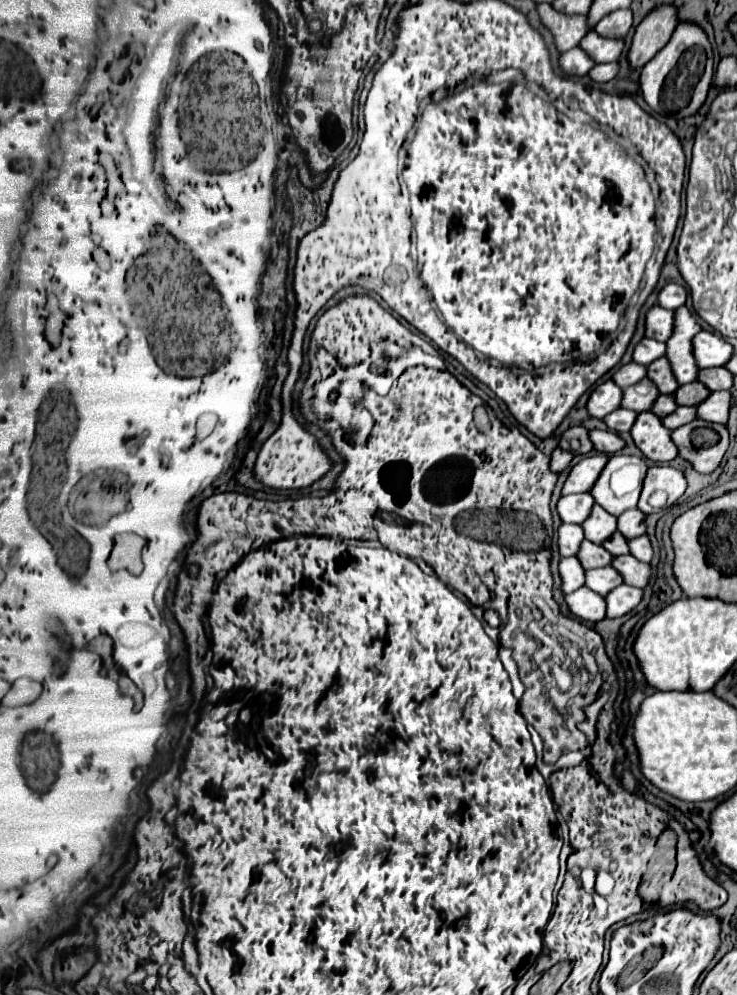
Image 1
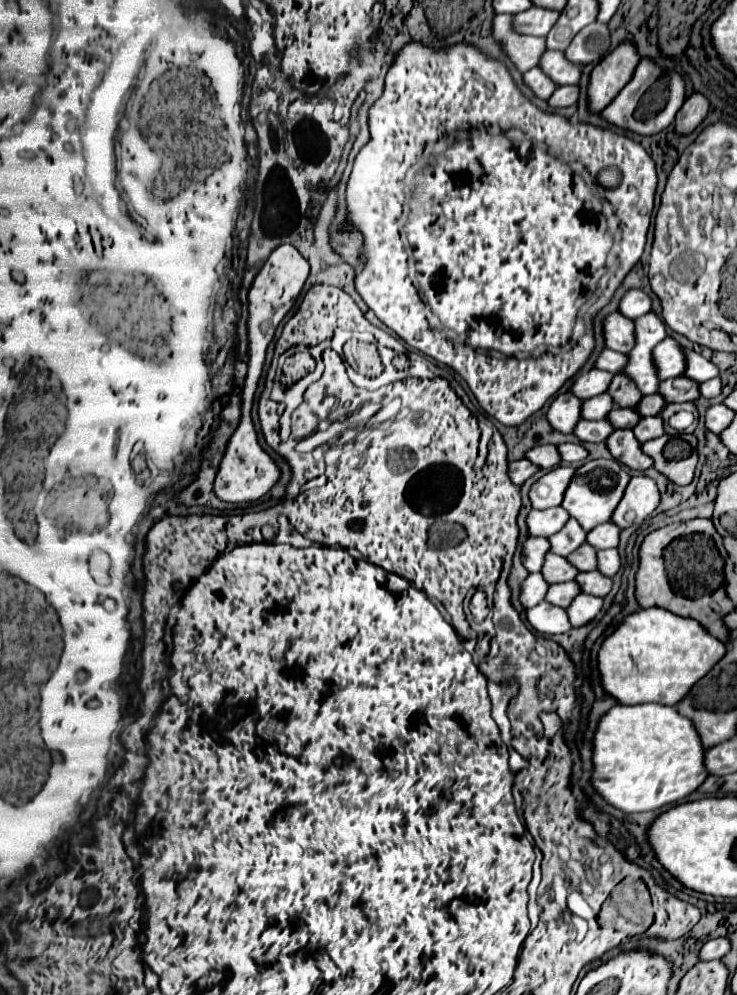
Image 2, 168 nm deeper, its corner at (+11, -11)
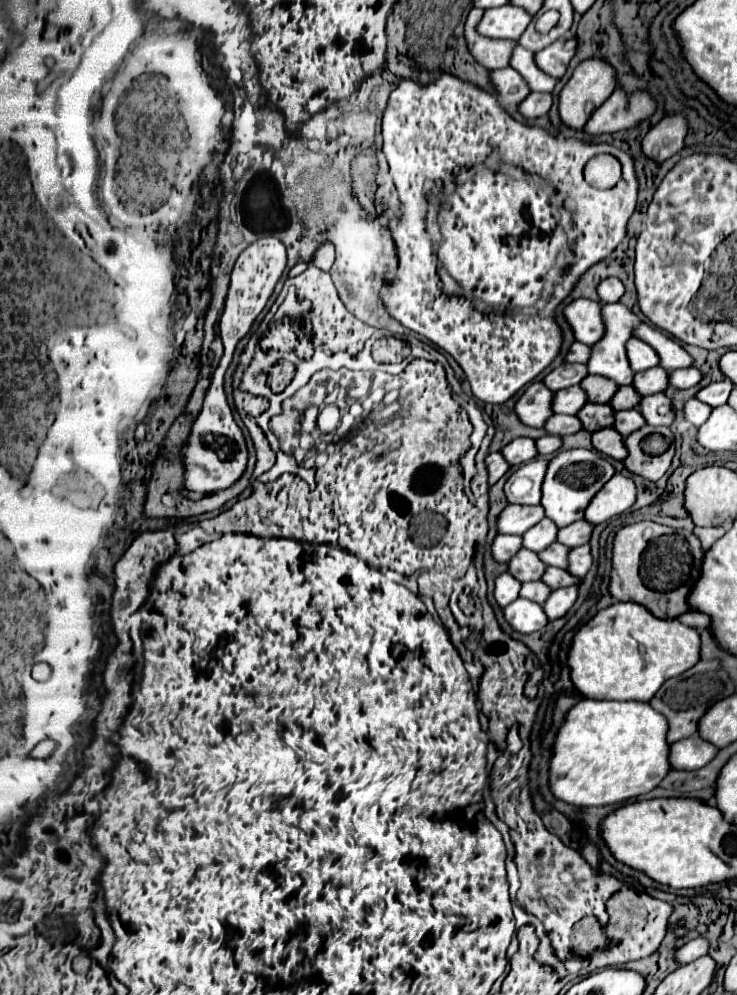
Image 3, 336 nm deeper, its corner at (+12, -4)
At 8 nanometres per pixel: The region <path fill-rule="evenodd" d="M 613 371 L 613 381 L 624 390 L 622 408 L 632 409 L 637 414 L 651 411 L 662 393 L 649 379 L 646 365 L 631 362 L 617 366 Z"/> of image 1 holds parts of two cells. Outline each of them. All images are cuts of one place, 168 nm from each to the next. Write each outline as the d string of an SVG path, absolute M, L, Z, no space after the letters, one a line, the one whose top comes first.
M635 362L617 366L613 371L613 381L615 381L617 385L620 385L623 390L629 386L639 383L641 380L645 380L645 377L648 376L648 369L646 369L646 365L640 365Z
M647 376L645 380L624 389L622 408L632 409L637 414L649 412L661 394L657 384Z

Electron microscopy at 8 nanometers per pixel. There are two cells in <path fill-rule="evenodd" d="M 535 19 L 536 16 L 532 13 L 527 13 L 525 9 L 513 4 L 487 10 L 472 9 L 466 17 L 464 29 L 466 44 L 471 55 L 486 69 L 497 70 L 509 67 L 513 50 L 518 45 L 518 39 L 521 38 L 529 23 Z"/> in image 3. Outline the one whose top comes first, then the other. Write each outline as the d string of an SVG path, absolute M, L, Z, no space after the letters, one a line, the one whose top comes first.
M503 5L485 10L477 30L481 36L518 41L536 16L516 5Z
M474 8L466 17L464 34L469 51L486 69L497 70L509 67L510 58L518 41L481 36L477 27L484 14L484 9Z

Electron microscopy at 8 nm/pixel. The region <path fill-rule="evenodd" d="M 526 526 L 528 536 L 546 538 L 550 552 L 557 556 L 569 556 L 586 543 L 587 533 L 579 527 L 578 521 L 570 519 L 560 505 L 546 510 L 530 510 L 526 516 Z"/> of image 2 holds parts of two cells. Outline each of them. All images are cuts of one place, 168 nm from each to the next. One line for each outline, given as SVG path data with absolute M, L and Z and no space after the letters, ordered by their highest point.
M560 505L546 510L532 509L526 516L528 536L547 539L563 528L563 524L566 524L569 519L570 515L567 515L566 510L563 510Z
M569 519L566 524L563 524L563 528L547 538L550 552L557 556L569 556L581 544L586 543L586 535L582 527L579 527L578 521Z

